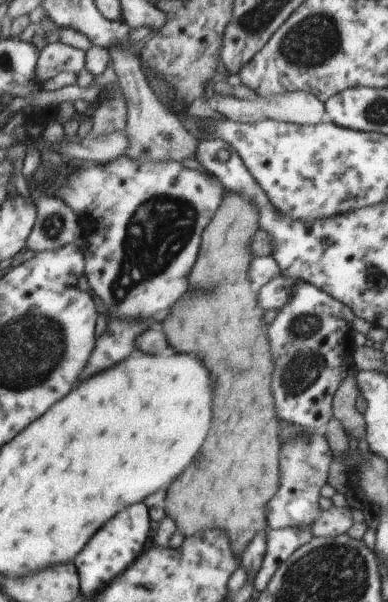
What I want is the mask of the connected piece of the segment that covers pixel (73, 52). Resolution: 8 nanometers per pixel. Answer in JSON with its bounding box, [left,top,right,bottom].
[37,43,86,84]

